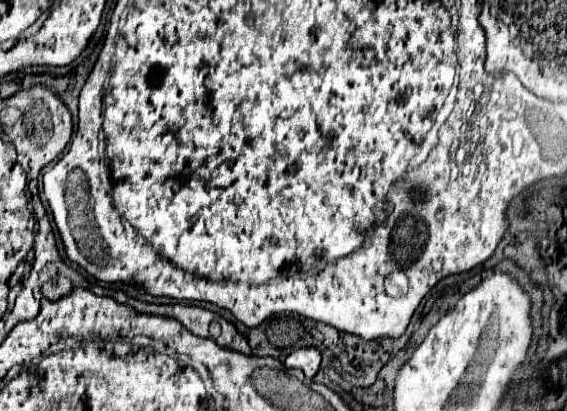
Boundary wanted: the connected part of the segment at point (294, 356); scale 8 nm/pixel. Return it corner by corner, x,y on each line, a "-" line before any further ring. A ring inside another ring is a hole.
300,347
286,357
284,365
286,367
298,367
304,371
304,375
308,379
312,379
320,367
320,351
316,347

